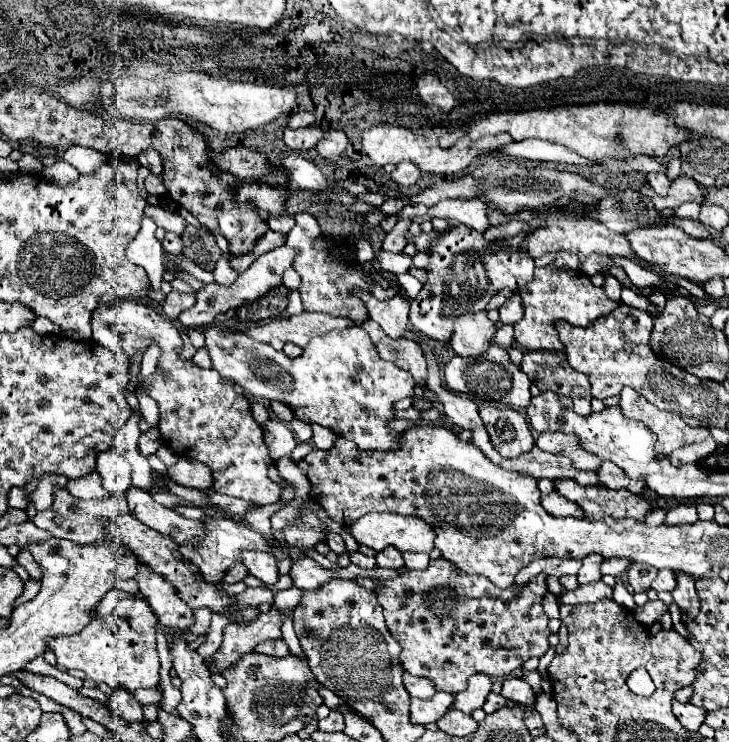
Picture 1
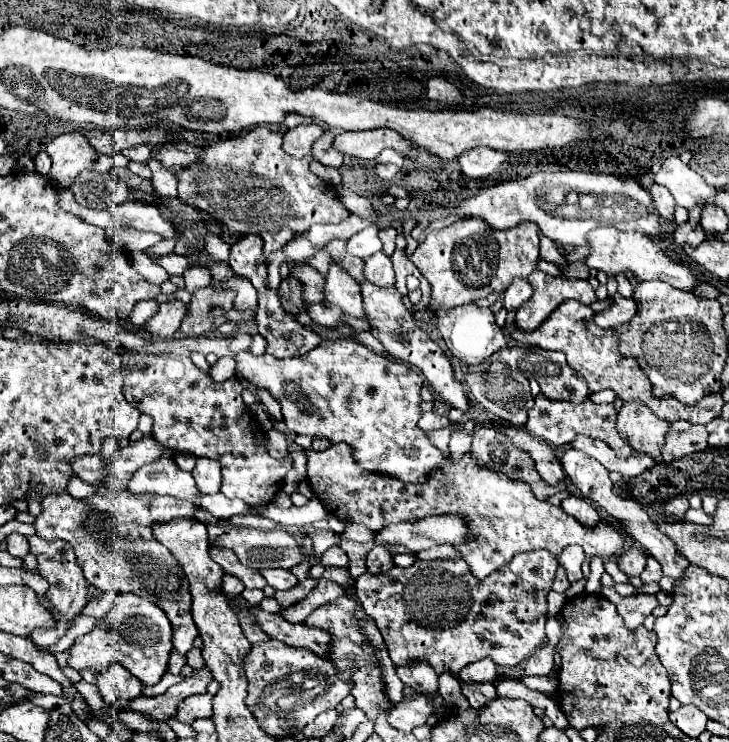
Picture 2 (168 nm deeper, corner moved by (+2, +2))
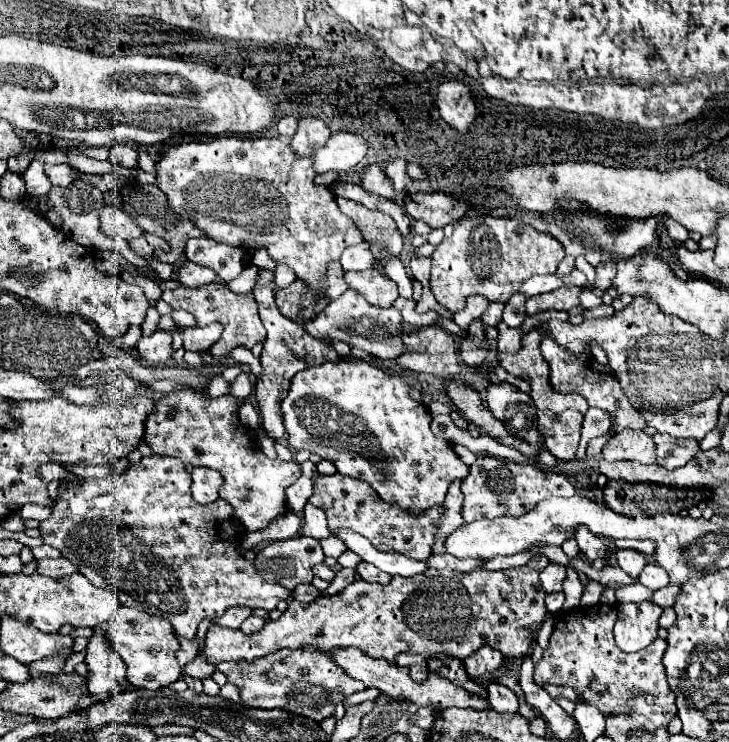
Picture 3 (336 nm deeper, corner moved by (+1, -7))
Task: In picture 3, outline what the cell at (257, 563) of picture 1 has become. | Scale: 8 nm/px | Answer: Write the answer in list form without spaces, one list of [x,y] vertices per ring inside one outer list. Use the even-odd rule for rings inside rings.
[[[303,584],[303,590],[293,590],[293,600],[297,602],[313,602],[317,596],[321,596],[321,592],[311,584]]]

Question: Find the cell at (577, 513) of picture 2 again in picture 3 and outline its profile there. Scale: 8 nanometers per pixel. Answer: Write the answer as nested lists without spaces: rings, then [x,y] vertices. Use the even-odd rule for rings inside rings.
[[[579,526],[579,530],[575,530],[575,540],[587,560],[593,562],[597,558],[605,558],[607,546],[605,546],[603,538],[595,538],[595,534],[591,534],[591,530],[587,530],[585,526]]]

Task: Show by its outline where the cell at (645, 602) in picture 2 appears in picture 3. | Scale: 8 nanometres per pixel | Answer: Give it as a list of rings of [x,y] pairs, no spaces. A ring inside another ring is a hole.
[[[631,602],[617,604],[617,622],[613,628],[615,644],[623,652],[637,652],[649,646],[657,638],[661,606],[653,602]]]

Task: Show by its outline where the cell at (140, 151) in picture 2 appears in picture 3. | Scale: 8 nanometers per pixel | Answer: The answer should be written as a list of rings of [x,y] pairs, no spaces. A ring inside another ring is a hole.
[[[115,144],[115,146],[111,146],[109,160],[117,166],[135,168],[137,166],[137,150],[133,146],[127,146],[127,144]]]

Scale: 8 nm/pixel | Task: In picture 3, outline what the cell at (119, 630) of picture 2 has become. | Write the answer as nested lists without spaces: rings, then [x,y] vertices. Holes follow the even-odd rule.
[[[121,606],[107,630],[107,640],[113,646],[113,650],[117,650],[125,664],[127,664],[127,680],[133,688],[145,688],[145,690],[159,690],[163,686],[169,686],[171,682],[181,678],[181,668],[191,662],[197,656],[197,640],[185,640],[175,636],[173,626],[159,616],[151,616],[147,612],[141,612],[137,608],[127,608]],[[179,642],[181,642],[181,650],[179,650]],[[179,650],[179,652],[177,652]],[[177,652],[177,658],[175,658]],[[179,660],[179,664],[177,664]]]

